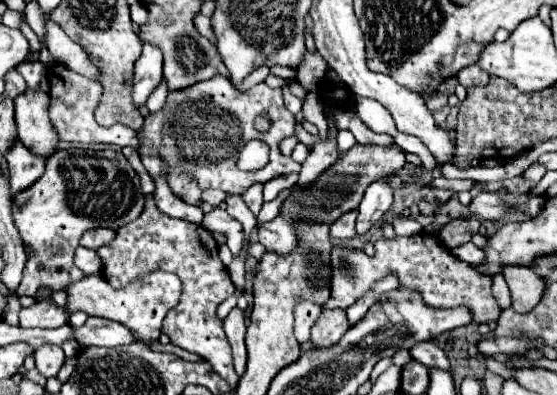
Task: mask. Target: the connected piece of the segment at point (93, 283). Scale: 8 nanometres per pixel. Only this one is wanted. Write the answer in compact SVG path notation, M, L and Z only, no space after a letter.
M155 270L155 272L143 274L141 280L133 280L125 288L113 290L101 274L91 274L75 284L71 284L67 290L67 296L69 296L69 312L83 310L89 316L115 320L115 322L123 324L127 330L131 330L139 342L151 344L151 342L159 340L163 318L179 302L181 282L175 274Z

